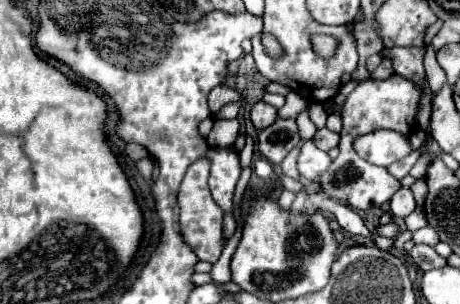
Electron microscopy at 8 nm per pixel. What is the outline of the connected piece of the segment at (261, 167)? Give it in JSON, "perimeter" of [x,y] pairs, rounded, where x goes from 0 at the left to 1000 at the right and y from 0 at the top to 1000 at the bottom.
{"perimeter":[[[565,520],[550,543],[552,566],[567,586],[591,586],[591,539],[576,520]]]}

